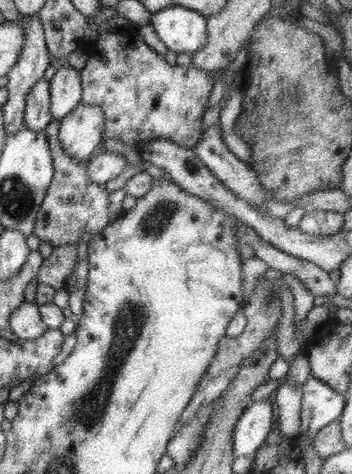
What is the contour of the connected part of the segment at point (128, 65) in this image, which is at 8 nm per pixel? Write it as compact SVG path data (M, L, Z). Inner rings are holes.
M136 29L99 32L97 40L89 48L87 65L79 70L79 77L82 80L82 103L99 105L104 112L103 141L115 139L136 148L136 144L141 142L165 138L190 149L199 142L203 129L202 116L208 107L214 77L192 65L171 66L166 58L144 42Z

